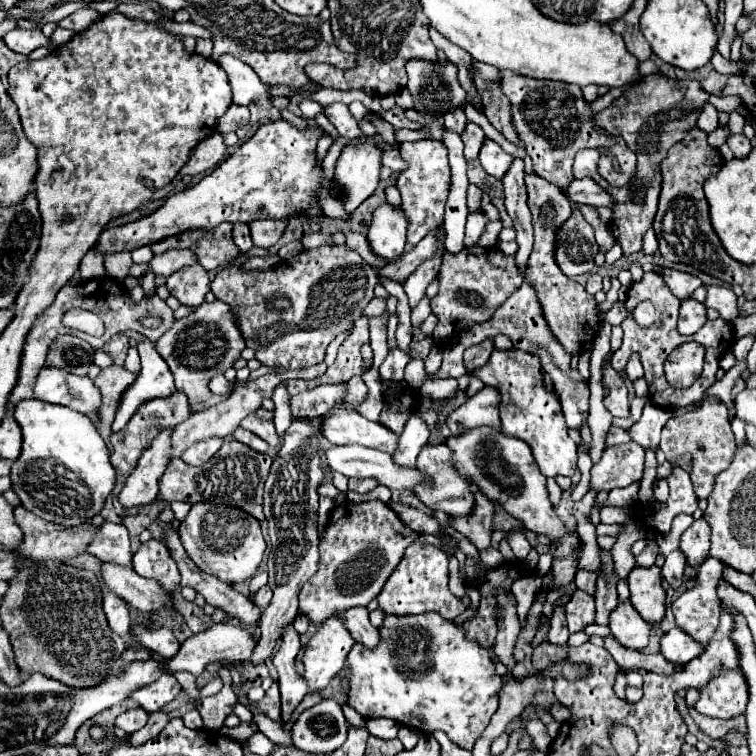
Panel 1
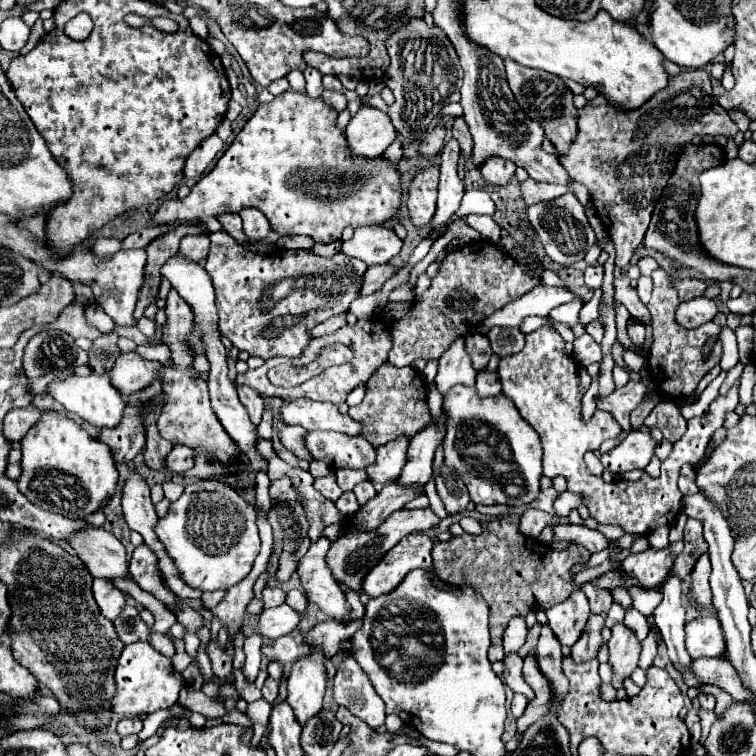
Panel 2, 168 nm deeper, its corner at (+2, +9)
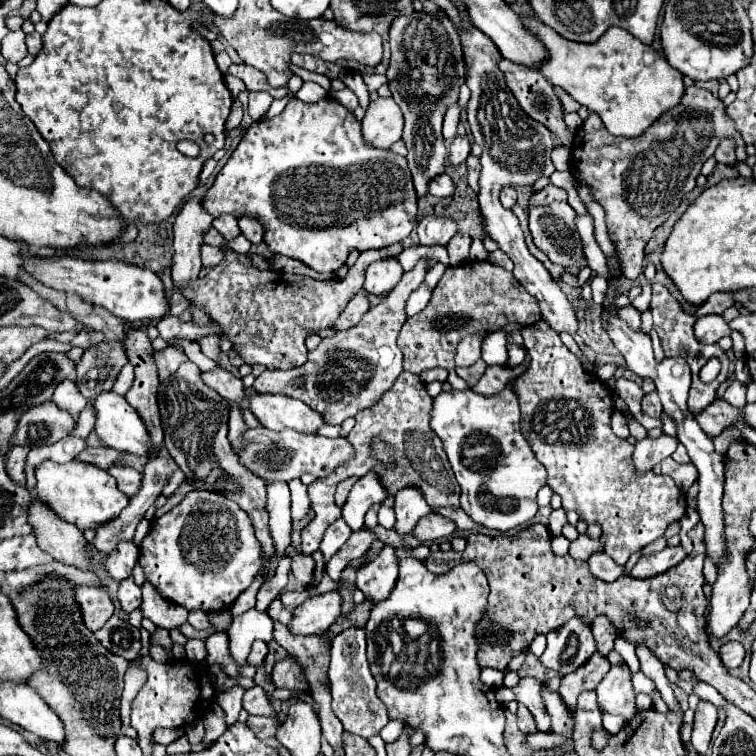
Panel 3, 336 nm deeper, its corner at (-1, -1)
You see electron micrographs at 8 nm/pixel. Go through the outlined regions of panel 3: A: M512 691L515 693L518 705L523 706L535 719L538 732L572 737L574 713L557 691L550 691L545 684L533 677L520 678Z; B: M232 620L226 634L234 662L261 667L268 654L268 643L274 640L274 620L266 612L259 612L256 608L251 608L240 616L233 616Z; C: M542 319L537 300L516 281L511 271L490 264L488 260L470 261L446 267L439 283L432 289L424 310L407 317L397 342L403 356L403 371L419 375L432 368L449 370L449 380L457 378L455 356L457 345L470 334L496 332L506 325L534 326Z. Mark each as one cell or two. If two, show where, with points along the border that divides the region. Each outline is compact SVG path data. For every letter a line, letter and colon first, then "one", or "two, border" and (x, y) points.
A: two, border (543, 684), (540, 696), (549, 716), (552, 732)
B: two, border (267, 643), (262, 639), (256, 639), (250, 645), (246, 656), (247, 662)
C: one

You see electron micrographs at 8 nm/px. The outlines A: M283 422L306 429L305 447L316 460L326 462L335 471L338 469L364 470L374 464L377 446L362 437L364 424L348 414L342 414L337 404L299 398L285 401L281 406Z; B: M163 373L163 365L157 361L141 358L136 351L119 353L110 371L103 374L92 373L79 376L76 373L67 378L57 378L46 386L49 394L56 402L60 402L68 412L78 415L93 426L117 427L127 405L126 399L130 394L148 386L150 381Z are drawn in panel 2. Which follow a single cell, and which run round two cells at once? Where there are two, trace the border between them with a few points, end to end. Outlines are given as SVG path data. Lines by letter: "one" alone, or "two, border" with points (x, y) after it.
A: two, border (307, 431), (333, 430), (348, 435), (361, 435)
B: two, border (106, 373), (105, 375), (109, 382), (125, 400)

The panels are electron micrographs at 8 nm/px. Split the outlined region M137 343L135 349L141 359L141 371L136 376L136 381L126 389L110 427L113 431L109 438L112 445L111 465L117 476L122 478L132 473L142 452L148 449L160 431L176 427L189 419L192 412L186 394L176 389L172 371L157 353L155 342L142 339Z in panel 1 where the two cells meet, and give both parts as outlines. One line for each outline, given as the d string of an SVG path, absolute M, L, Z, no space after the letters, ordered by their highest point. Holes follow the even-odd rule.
M142 339L137 343L135 349L138 350L141 359L141 371L136 376L136 381L126 389L123 400L120 401L110 427L113 432L123 429L143 403L169 397L177 390L172 371L157 353L155 342Z
M178 390L169 397L153 399L153 401L143 403L123 429L112 432L112 435L110 435L109 440L112 445L111 465L116 470L117 476L122 478L129 476L129 473L132 473L140 460L142 452L148 449L148 446L160 434L160 431L171 429L186 421L189 419L191 412L186 394Z

